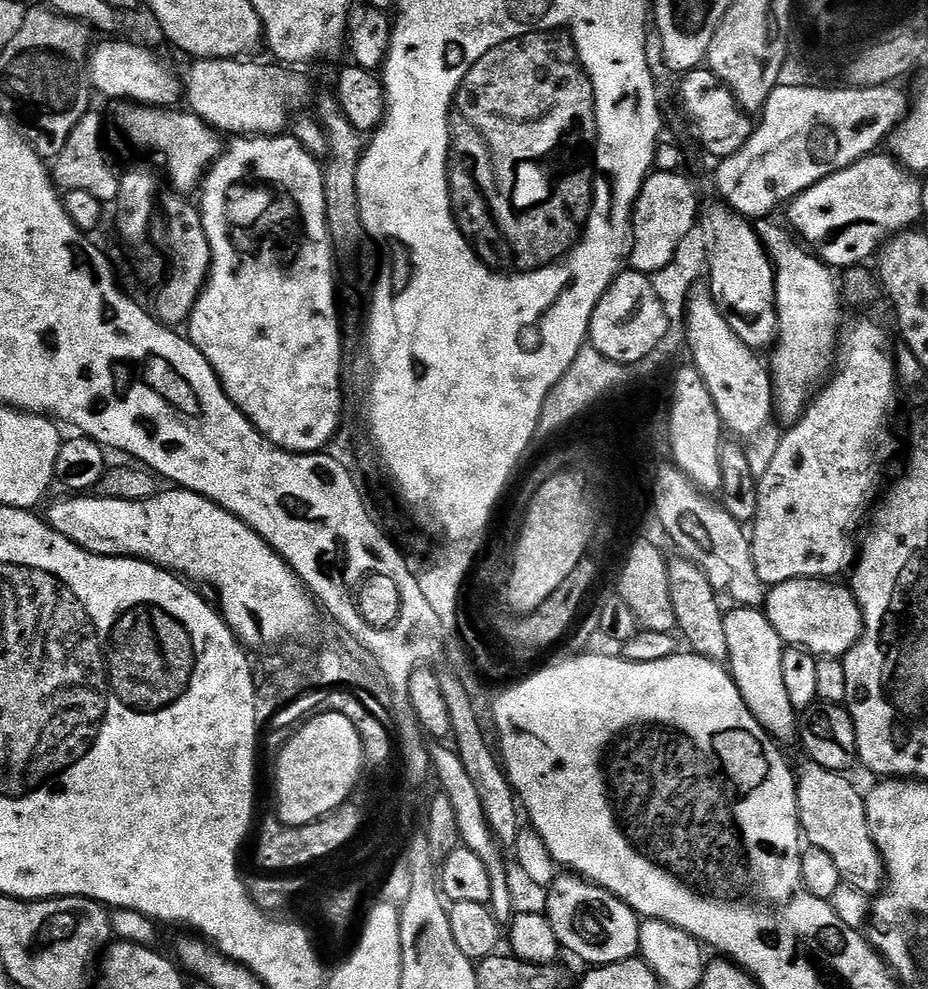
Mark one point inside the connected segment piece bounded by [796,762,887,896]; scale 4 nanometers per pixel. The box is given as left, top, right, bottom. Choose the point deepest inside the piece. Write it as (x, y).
(832, 812)

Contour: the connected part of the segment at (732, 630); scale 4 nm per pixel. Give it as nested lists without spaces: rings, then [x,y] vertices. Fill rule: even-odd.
[[[736,606],[731,610],[733,612],[729,611],[724,617],[724,625],[728,647],[726,664],[732,673],[732,681],[742,694],[748,712],[767,730],[773,740],[795,741],[798,736],[798,710],[790,702],[790,694],[786,694],[786,682],[782,679],[785,637],[781,629],[770,623],[760,608]]]

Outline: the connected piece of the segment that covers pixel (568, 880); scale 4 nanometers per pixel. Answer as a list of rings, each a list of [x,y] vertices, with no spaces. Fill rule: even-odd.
[[[560,874],[549,885],[545,915],[561,947],[570,950],[588,966],[622,962],[640,951],[638,930],[641,917],[614,894],[574,874]]]

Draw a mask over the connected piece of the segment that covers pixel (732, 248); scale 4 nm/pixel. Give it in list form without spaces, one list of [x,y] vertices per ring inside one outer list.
[[[723,202],[716,204],[703,205],[699,213],[698,224],[706,234],[708,250],[708,267],[706,271],[706,280],[710,285],[710,291],[722,318],[734,330],[746,346],[753,350],[767,349],[776,339],[778,325],[776,323],[776,269],[764,247],[760,242],[759,231],[745,217],[740,216],[734,209]]]

